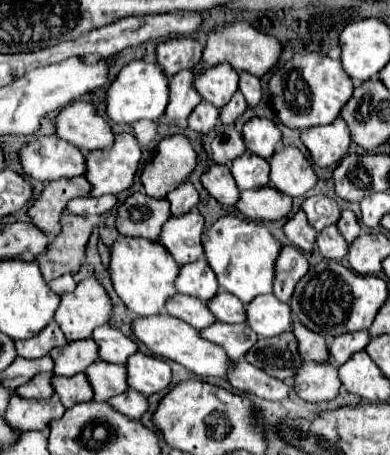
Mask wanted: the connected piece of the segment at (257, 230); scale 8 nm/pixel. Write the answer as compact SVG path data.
M235 215L219 217L213 227L203 237L205 257L215 271L219 285L237 295L245 305L251 303L257 295L273 291L275 279L275 261L281 253L281 243L273 237L273 233L255 221L241 219Z

